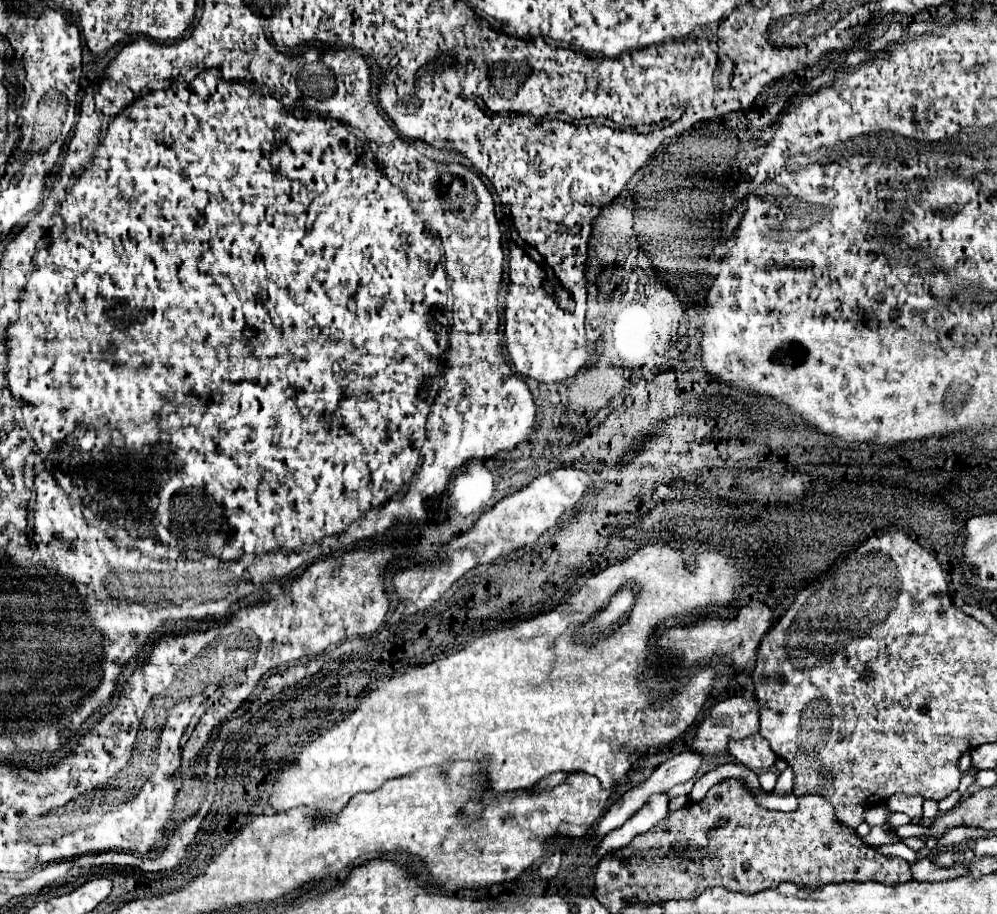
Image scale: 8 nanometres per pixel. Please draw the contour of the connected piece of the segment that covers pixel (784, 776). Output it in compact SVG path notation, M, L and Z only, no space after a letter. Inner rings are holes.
M786 766L786 770L782 770L780 776L778 776L774 794L776 796L788 796L792 792L794 792L794 770L790 766Z

